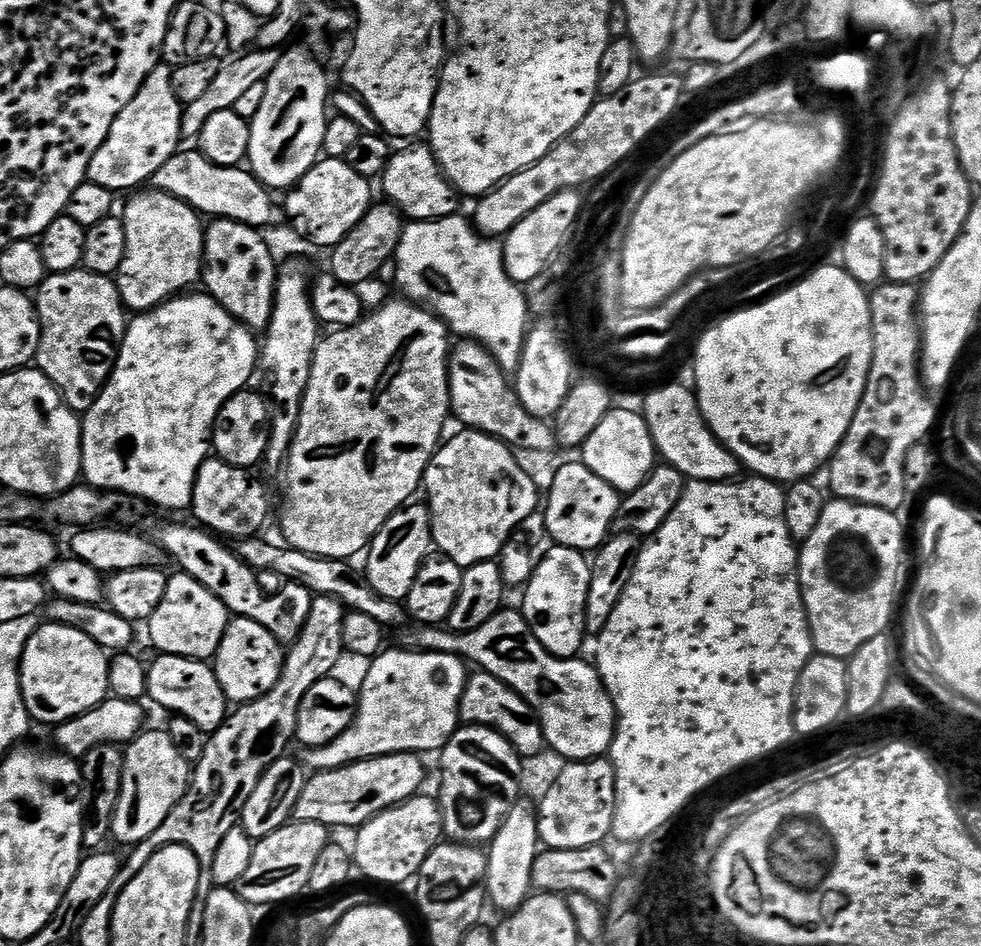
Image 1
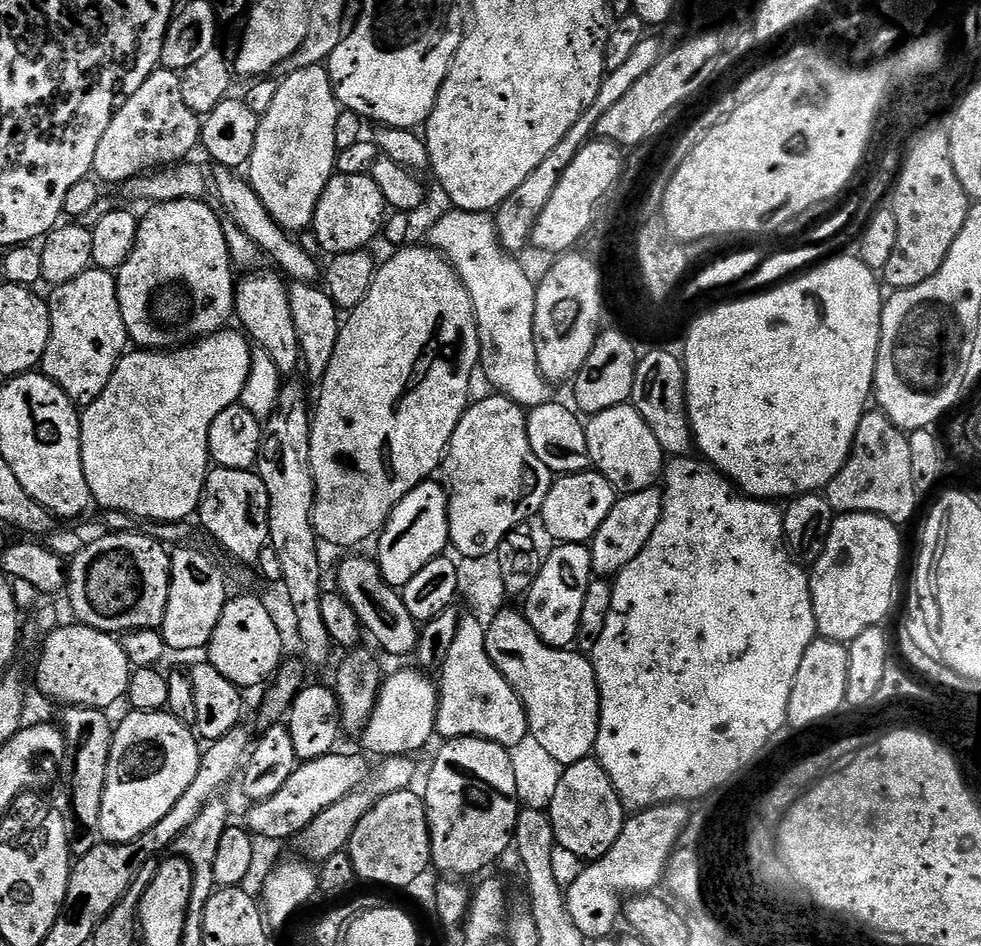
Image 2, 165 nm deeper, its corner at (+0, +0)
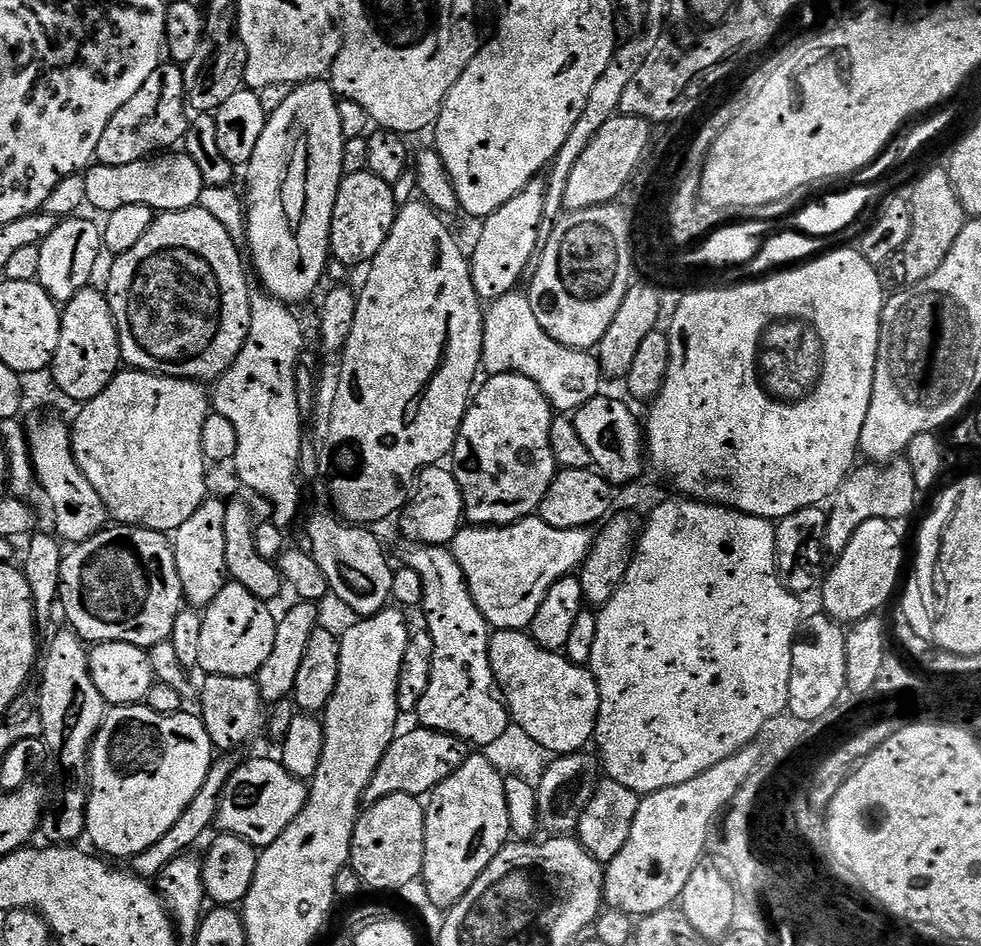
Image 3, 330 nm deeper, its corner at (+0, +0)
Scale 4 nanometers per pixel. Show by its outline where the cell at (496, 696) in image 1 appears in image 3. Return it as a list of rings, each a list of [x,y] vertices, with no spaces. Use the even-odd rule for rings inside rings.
[[[413,543],[407,547],[402,564],[422,578],[424,620],[434,642],[430,686],[426,686],[422,702],[418,702],[415,719],[420,719],[417,721],[425,728],[457,736],[469,745],[486,746],[495,742],[510,726],[508,706],[488,657],[490,625],[482,610],[478,610],[451,547]]]

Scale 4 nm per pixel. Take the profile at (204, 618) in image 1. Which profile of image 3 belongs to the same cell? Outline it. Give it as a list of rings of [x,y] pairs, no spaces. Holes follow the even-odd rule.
[[[205,499],[202,506],[198,506],[198,510],[194,510],[194,514],[190,514],[190,518],[186,518],[186,522],[182,522],[182,526],[176,529],[174,533],[174,547],[176,549],[176,561],[178,562],[178,578],[182,582],[182,590],[184,591],[184,599],[191,607],[197,610],[203,610],[208,607],[210,602],[214,602],[214,598],[218,598],[218,594],[223,590],[226,577],[228,576],[228,567],[226,566],[226,510],[224,509],[225,501]]]

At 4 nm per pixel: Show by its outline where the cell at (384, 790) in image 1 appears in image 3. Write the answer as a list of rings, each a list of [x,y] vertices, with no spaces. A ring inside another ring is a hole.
[[[279,759],[248,760],[237,766],[226,782],[220,796],[216,824],[221,833],[242,838],[257,850],[269,848],[274,838],[278,838],[278,834],[298,818],[302,806],[306,806],[308,801],[308,790],[309,785],[291,776]]]

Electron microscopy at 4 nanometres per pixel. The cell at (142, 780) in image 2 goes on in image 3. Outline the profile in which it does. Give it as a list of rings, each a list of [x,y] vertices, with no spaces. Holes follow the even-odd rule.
[[[147,703],[113,707],[105,715],[88,758],[90,787],[86,836],[97,848],[93,849],[105,857],[117,856],[127,861],[154,846],[154,842],[182,818],[182,810],[194,802],[202,790],[202,782],[206,782],[206,774],[212,769],[213,759],[212,739],[206,734],[206,726],[199,715],[192,713],[191,716],[188,710],[175,712],[172,716],[158,714],[150,710]]]

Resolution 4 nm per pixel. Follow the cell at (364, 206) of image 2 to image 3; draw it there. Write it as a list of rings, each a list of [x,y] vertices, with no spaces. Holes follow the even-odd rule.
[[[367,170],[341,180],[330,226],[331,255],[335,260],[347,266],[364,266],[382,250],[382,242],[386,242],[398,211],[398,199],[392,192],[395,192],[393,185],[382,182],[382,178]]]

